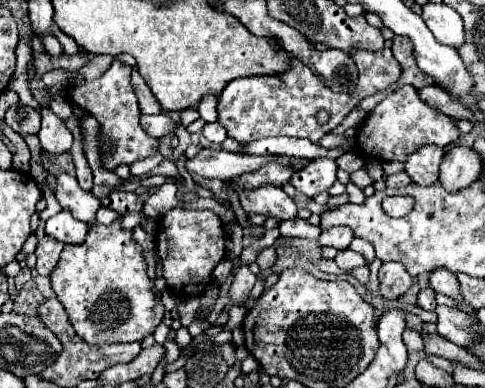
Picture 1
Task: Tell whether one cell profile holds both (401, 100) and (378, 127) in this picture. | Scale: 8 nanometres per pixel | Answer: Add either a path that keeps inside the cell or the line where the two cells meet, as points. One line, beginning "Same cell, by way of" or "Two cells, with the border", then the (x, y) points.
Same cell, by way of (392, 112)

